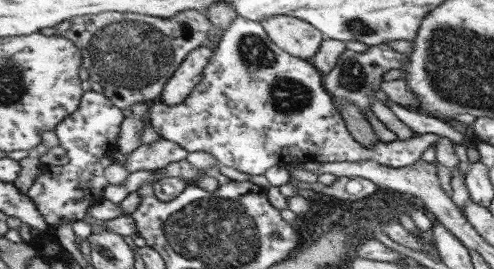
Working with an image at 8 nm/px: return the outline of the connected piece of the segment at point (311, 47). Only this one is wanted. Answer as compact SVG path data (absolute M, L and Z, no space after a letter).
M270 16L261 24L276 45L302 60L313 59L321 47L319 30L296 16Z

